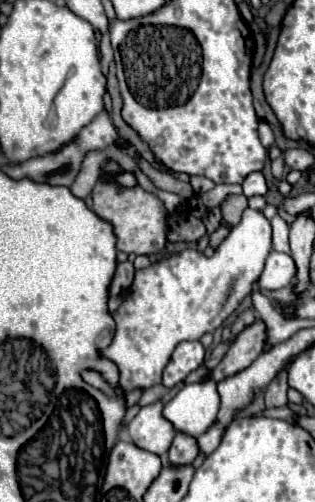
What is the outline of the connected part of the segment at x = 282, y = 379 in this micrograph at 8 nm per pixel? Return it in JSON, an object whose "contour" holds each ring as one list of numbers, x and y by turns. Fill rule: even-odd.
{"contour":[[289,364,283,366,283,370,275,376,275,380,263,390,265,392,265,406,275,408,275,406,287,406,287,368]]}

